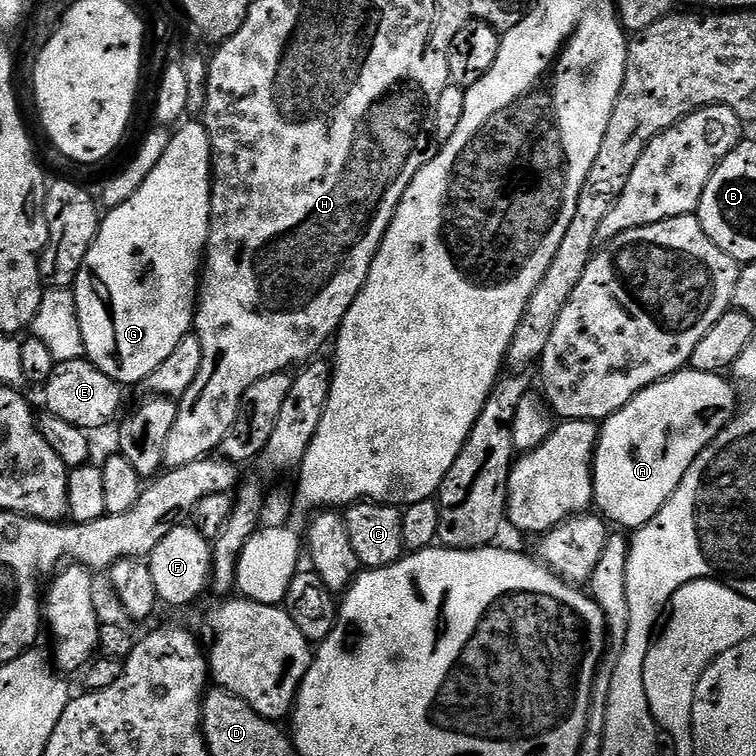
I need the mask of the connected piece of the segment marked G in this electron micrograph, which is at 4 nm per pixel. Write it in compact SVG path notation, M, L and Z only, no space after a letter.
M184 122L171 133L171 140L166 152L158 162L150 176L142 183L129 201L123 202L117 208L107 209L106 215L101 219L100 229L86 254L80 273L76 275L74 295L76 297L76 309L78 310L80 325L82 326L82 338L84 342L84 356L102 374L106 374L111 380L121 386L147 381L148 376L174 354L174 346L182 342L182 338L193 331L196 319L196 305L198 303L198 289L202 279L202 265L206 259L208 246L208 229L212 226L212 142L208 137L208 129L203 123L188 124Z

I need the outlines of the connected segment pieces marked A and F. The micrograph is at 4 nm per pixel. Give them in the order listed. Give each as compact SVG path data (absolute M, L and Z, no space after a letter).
M678 371L672 376L667 376L665 380L659 380L657 384L652 384L646 390L642 390L633 400L626 402L626 406L622 406L622 410L618 410L599 425L596 437L596 454L593 457L592 488L595 507L597 509L600 507L598 509L599 515L605 521L611 522L613 525L615 525L614 523L621 524L622 527L628 528L624 530L635 530L644 527L646 522L650 522L654 518L654 514L658 514L658 510L662 510L662 506L666 506L666 502L674 494L674 490L678 490L682 478L686 478L694 458L698 458L698 454L702 454L702 450L706 450L706 446L710 446L710 442L714 442L717 434L734 419L738 411L736 392L732 389L733 381L724 379L728 378L718 372Z
M181 526L170 530L158 546L154 546L151 556L147 557L150 574L154 578L154 587L158 589L160 604L169 604L172 608L184 608L192 604L210 588L212 578L213 545L198 530L191 526Z

